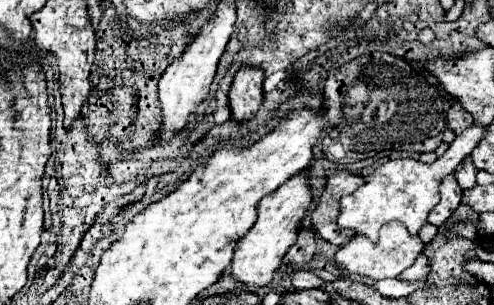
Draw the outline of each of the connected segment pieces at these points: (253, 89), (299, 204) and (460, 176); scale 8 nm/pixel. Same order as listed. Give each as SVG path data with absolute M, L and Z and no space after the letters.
M242 68L230 88L230 110L236 122L248 122L262 106L264 74L256 68Z
M304 172L292 176L286 184L282 184L270 196L264 196L258 204L258 220L246 232L246 236L238 240L238 246L234 248L230 276L246 286L268 286L274 280L284 254L296 242L300 220L308 210L310 202L312 202L312 194L310 194L308 178Z
M470 156L464 160L464 164L460 168L456 168L454 174L456 174L456 180L462 188L472 188L476 184L476 168L474 168Z

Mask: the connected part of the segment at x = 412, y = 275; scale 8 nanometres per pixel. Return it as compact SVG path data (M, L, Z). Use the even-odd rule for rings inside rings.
M420 254L420 256L416 258L416 262L414 262L408 270L404 270L398 278L404 280L404 282L408 282L408 280L426 280L428 270L430 270L430 262L428 262L426 256Z

